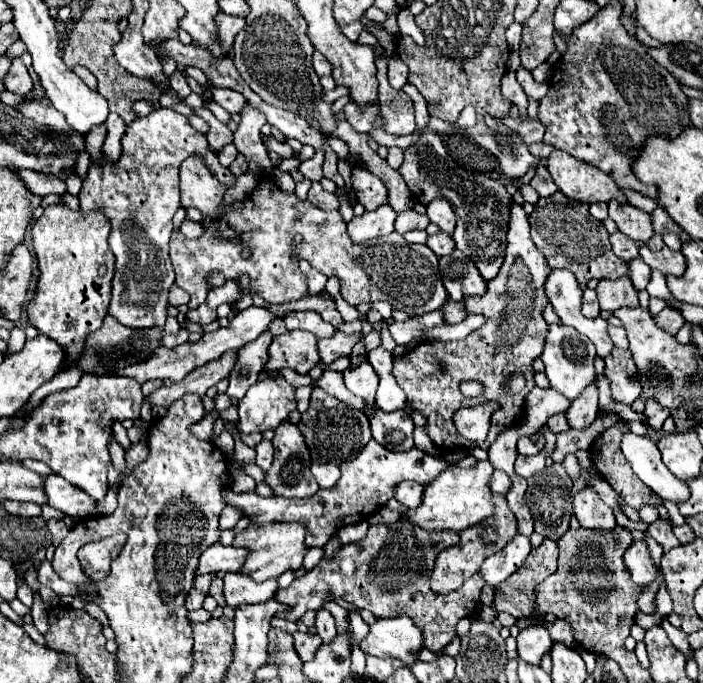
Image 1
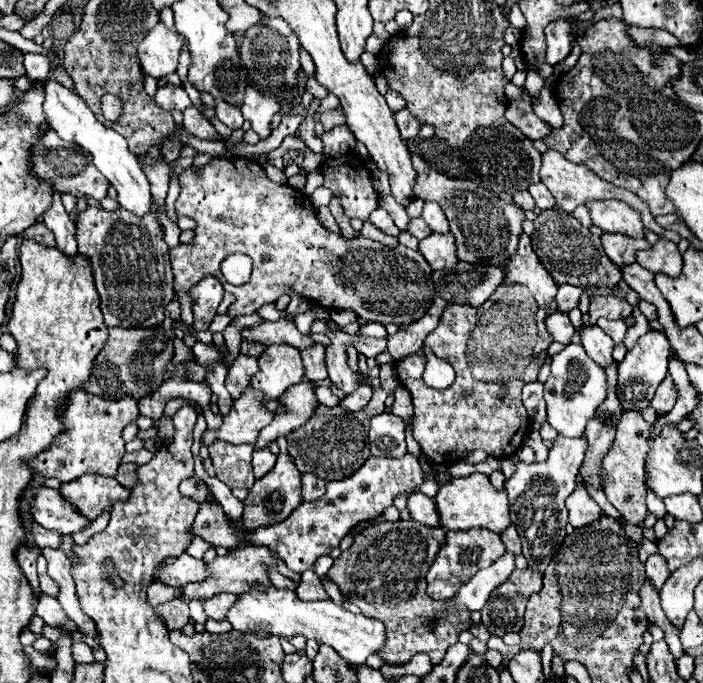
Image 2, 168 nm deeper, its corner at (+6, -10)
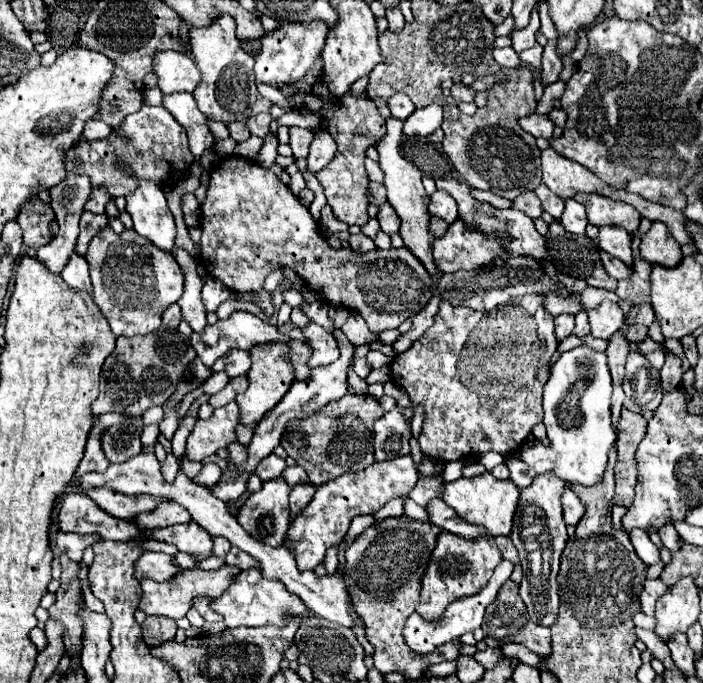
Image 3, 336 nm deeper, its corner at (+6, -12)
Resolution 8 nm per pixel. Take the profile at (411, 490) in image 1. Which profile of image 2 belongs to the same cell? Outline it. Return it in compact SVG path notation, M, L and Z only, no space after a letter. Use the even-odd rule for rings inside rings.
M422 492L410 494L408 498L408 510L412 520L424 524L424 526L440 526L438 518L436 518L436 508L434 508L434 500L428 498Z

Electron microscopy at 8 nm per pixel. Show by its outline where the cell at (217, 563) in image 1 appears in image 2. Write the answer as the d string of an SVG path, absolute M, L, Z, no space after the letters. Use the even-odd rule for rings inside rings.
M182 554L180 558L164 562L162 568L154 576L168 586L180 588L190 582L200 582L200 580L208 578L208 564L202 558L198 560L188 554Z

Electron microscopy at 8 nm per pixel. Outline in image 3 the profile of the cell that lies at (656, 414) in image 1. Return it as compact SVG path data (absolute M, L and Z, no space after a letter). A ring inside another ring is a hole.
M668 352L666 356L666 364L662 366L660 370L660 376L662 376L662 390L668 390L668 388L676 388L676 384L682 382L682 358Z

